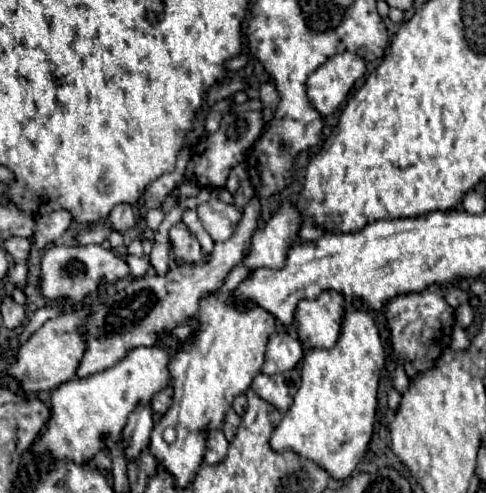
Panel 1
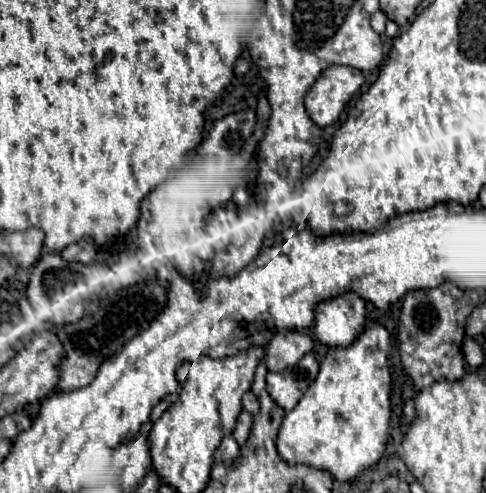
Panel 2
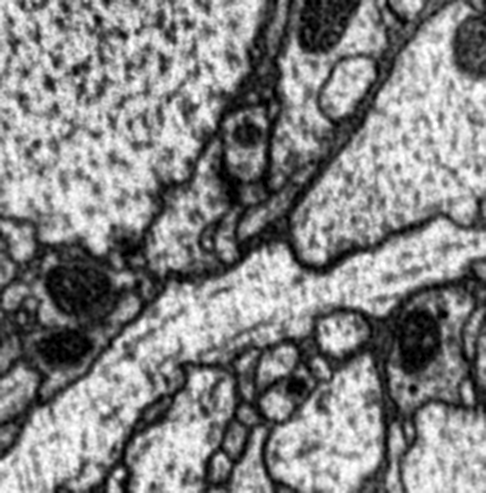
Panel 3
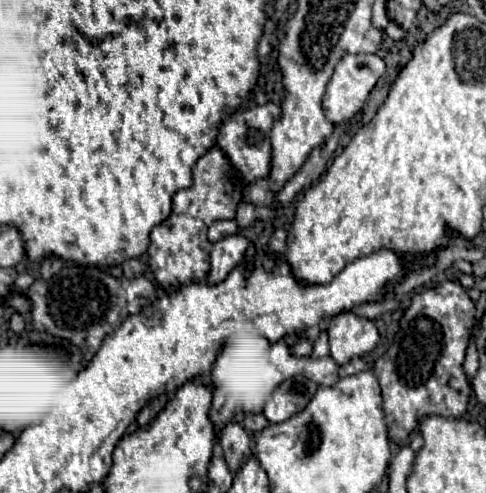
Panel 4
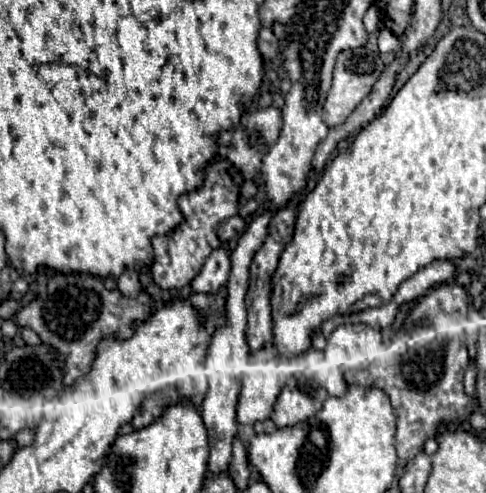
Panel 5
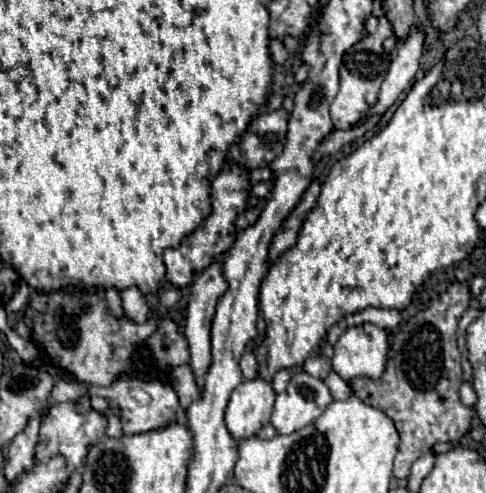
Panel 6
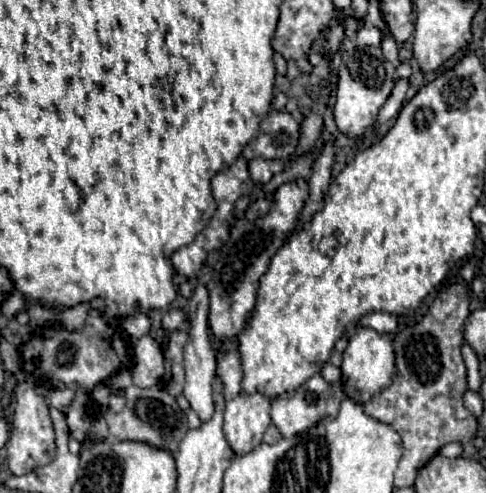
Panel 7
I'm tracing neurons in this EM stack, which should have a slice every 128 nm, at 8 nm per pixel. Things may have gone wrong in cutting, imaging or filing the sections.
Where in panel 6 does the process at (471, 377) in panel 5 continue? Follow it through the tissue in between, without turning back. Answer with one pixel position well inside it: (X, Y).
(468, 396)

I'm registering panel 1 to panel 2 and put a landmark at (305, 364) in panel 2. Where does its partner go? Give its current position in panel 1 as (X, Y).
(297, 372)

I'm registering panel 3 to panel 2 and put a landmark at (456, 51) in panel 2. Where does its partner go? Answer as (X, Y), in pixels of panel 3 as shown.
(457, 55)

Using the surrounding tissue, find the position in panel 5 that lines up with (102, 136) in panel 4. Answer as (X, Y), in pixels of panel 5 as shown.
(98, 137)

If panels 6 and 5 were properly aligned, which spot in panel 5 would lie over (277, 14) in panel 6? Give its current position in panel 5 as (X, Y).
(273, 15)

